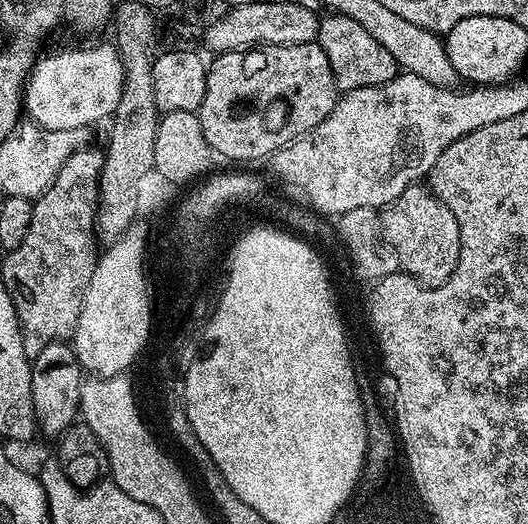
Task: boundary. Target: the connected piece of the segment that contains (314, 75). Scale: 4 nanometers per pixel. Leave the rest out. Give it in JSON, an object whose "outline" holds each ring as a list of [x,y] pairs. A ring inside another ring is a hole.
{"outline":[[[316,41],[303,45],[267,45],[251,47],[247,51],[223,51],[214,59],[217,60],[208,64],[205,73],[207,89],[199,108],[203,137],[207,137],[207,145],[214,156],[234,159],[237,165],[249,165],[252,159],[272,156],[281,147],[306,135],[327,117],[327,113],[331,113],[339,98],[327,53],[323,53]]]}

